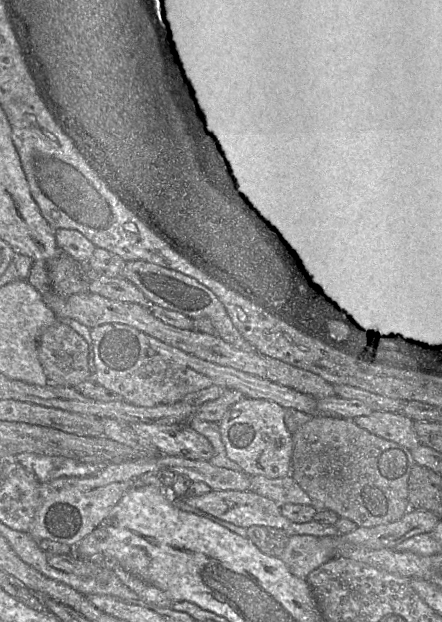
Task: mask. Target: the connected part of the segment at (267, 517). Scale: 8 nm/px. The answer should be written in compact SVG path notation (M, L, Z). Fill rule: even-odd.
M211 490L201 496L185 496L183 499L190 506L246 529L250 526L267 526L285 530L292 523L282 515L277 503L252 491Z

